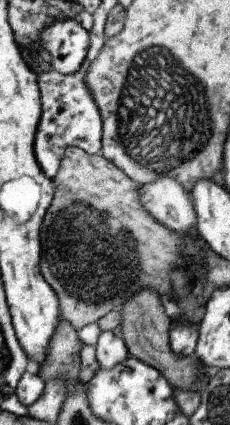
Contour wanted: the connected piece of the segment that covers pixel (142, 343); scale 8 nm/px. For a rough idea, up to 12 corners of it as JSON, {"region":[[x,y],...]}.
{"region":[[156,290],[123,303],[122,339],[131,357],[172,389],[198,392],[212,369],[176,356],[174,320]]}

